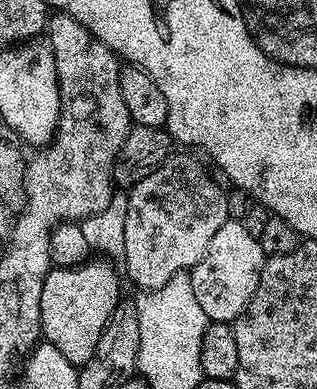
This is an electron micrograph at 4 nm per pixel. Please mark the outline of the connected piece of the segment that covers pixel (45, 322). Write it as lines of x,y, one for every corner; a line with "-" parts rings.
95,257
77,267
55,267
47,272
41,289
39,330
42,338
60,351
65,361
76,365
89,362
97,349
97,341
101,341
109,313
119,304
119,275
110,266
110,262

